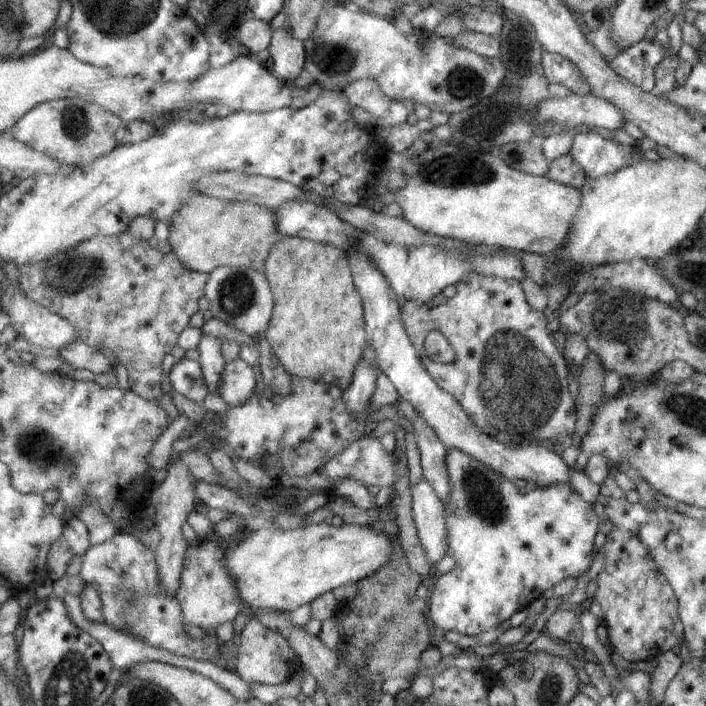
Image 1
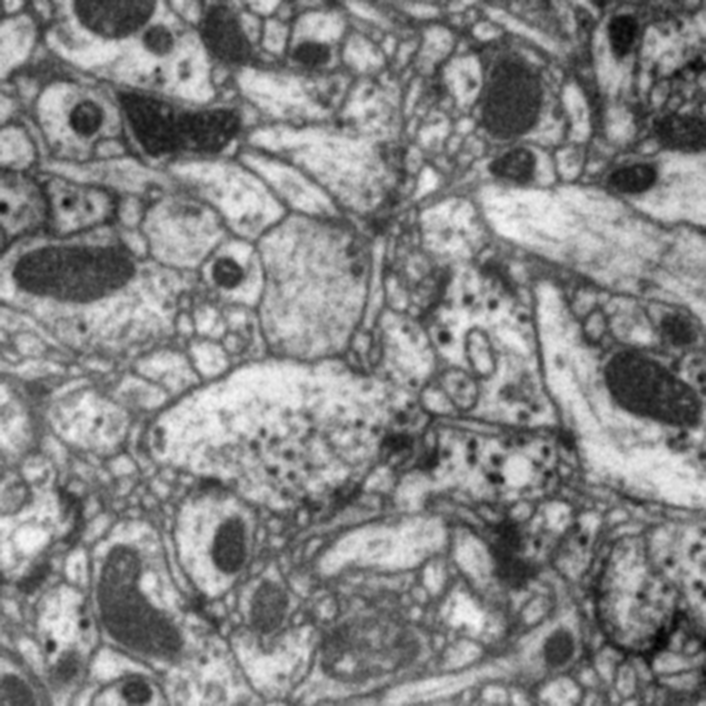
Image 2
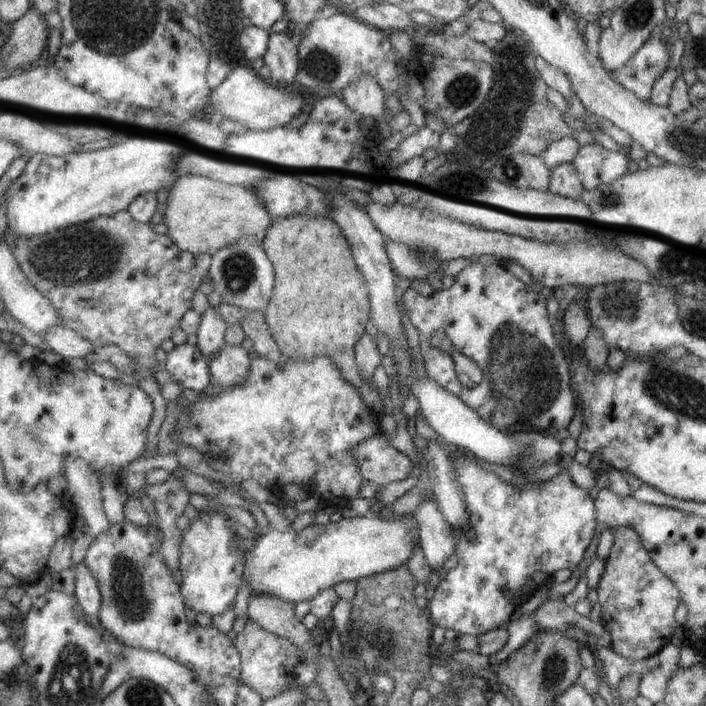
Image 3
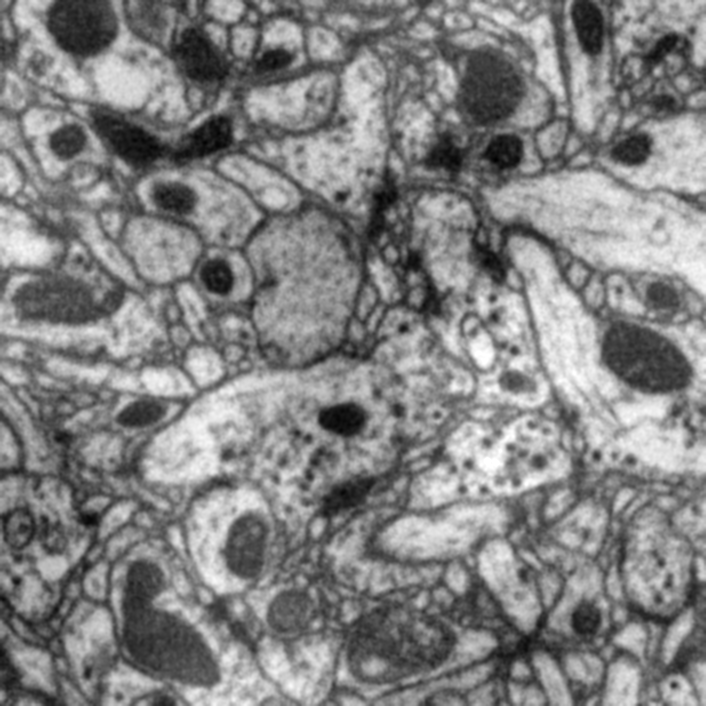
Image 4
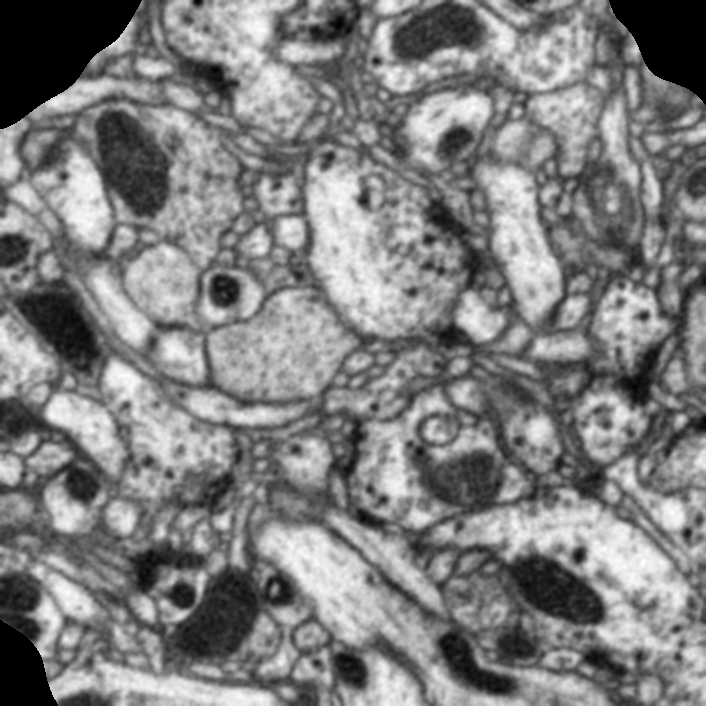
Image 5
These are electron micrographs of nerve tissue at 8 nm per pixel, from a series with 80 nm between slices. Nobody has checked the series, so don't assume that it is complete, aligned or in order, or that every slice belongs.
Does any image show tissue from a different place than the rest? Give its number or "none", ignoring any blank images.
none

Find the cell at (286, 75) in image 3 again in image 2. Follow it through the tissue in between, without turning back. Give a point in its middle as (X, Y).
(275, 33)

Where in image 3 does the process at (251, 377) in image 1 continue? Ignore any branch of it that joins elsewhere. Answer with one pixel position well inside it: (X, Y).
(228, 366)

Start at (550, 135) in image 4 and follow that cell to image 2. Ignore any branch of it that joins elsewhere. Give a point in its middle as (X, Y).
(569, 160)

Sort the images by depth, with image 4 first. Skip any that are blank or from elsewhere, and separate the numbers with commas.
4, 2, 5, 3, 1

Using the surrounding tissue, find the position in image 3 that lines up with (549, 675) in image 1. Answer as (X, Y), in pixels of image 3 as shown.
(550, 671)

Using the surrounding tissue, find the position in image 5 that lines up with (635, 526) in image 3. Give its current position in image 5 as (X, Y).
(654, 492)

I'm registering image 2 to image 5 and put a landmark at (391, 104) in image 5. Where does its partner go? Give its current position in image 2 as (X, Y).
(164, 520)

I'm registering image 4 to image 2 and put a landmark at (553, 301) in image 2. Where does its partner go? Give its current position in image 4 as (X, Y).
(548, 283)

